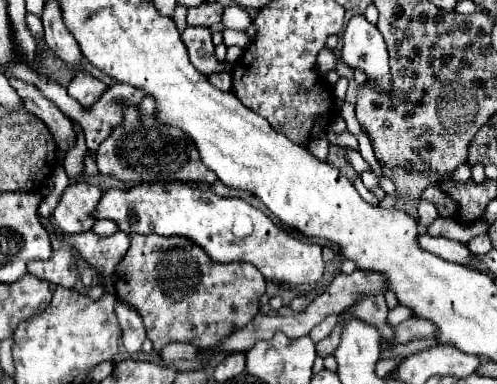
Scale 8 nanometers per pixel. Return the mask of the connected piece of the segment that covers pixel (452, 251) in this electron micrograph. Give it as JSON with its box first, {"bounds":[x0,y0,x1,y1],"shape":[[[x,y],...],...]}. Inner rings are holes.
{"bounds":[417,234,471,264],"shape":[[[423,234],[417,238],[417,244],[423,246],[423,250],[429,250],[437,256],[443,256],[445,260],[467,264],[471,260],[471,254],[461,246],[461,242],[445,240],[445,238],[433,238],[429,234]]]}

